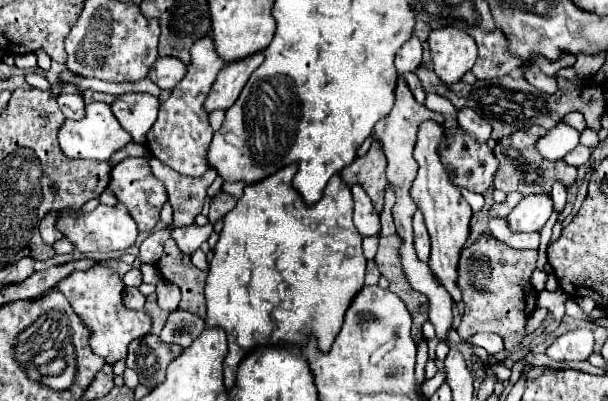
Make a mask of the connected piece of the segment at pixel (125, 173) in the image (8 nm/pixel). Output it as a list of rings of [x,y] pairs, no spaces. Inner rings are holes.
[[[123,159],[121,163],[117,163],[111,171],[111,183],[109,189],[115,193],[115,197],[119,199],[119,203],[123,203],[129,211],[129,215],[135,219],[139,231],[151,231],[155,229],[157,221],[159,221],[159,211],[163,207],[163,203],[167,201],[167,189],[165,185],[153,175],[147,159]]]

